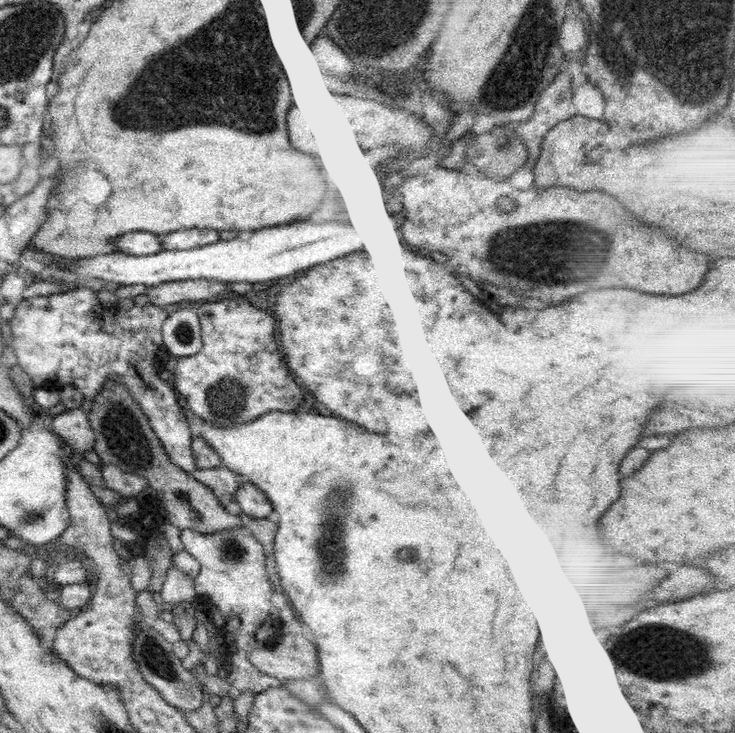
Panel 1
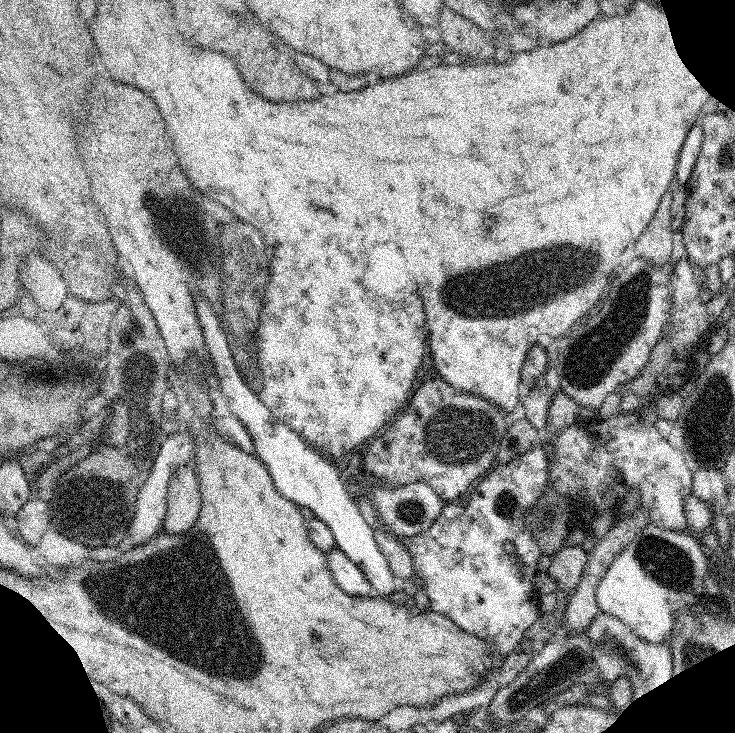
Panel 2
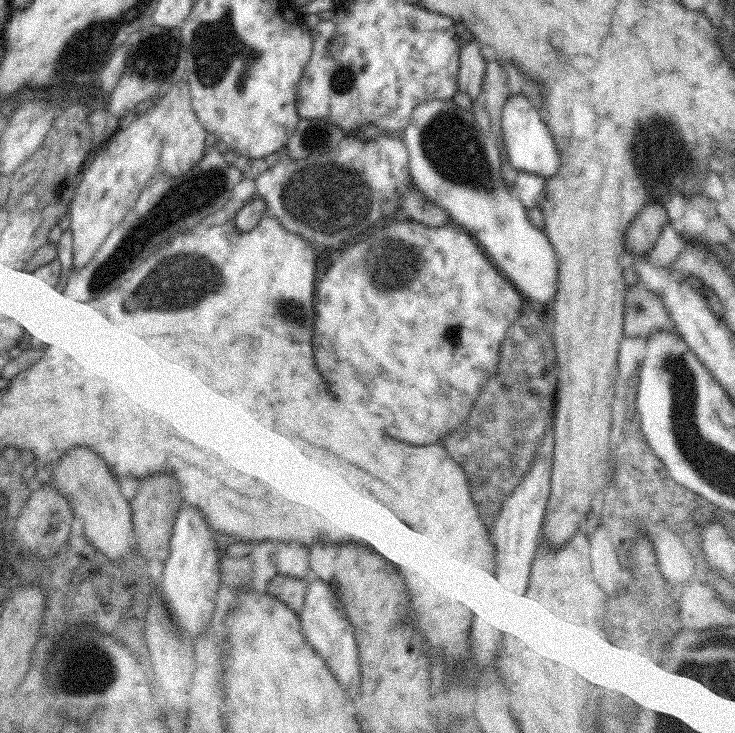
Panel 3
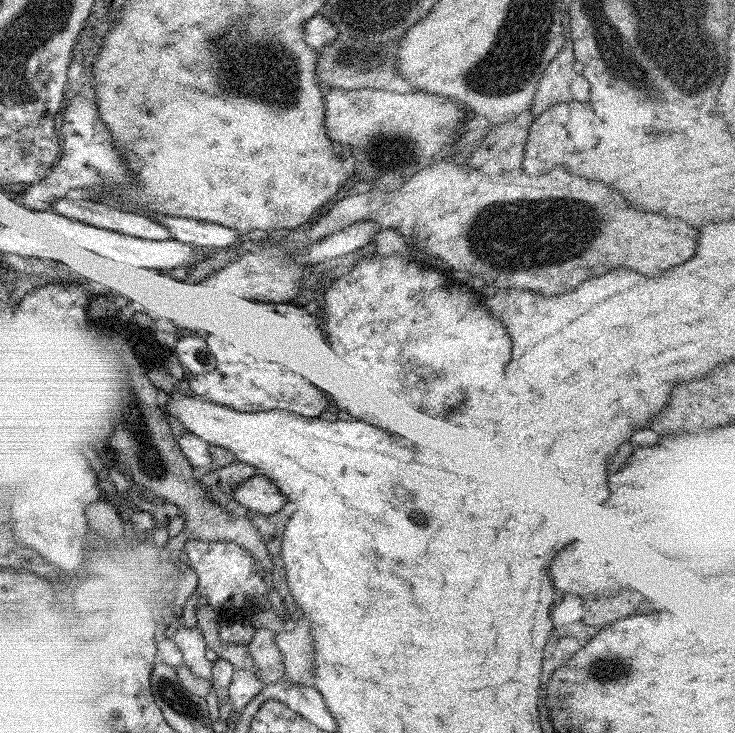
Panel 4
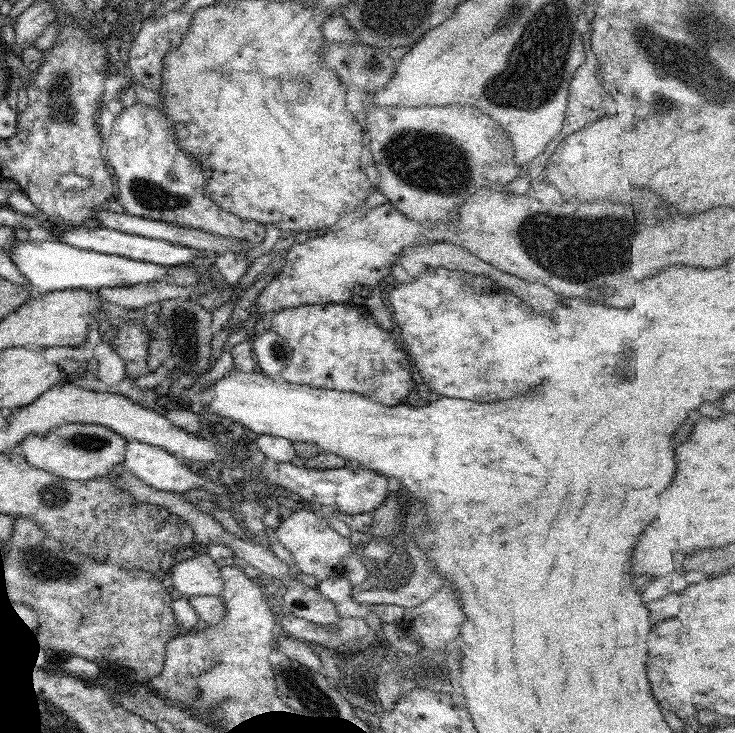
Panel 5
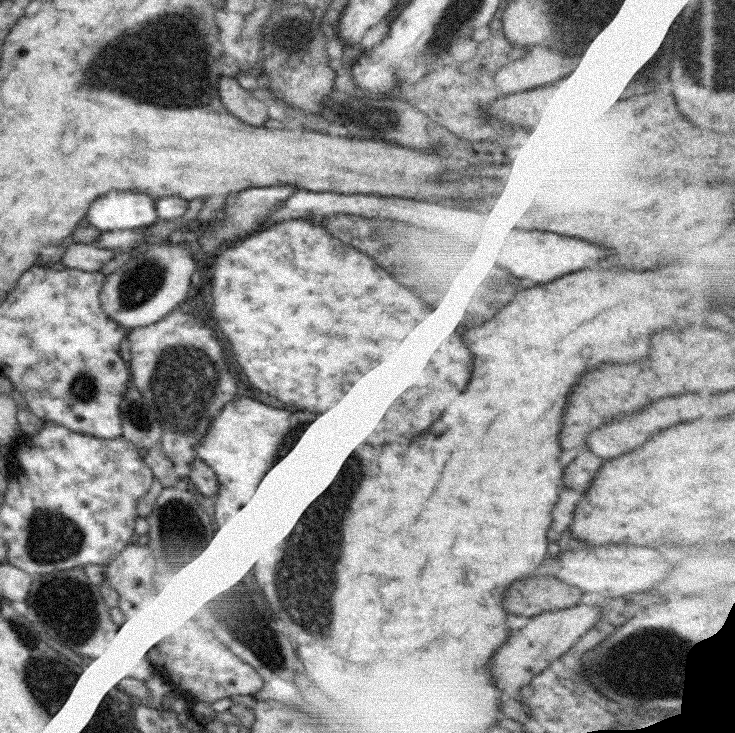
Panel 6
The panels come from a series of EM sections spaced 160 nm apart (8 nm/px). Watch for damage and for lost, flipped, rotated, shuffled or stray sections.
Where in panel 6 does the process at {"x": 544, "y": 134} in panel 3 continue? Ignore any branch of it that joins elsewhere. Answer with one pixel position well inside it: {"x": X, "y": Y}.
{"x": 120, "y": 209}

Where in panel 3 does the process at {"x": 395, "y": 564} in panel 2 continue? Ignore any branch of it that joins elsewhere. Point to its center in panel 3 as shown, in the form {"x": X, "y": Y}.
{"x": 471, "y": 66}

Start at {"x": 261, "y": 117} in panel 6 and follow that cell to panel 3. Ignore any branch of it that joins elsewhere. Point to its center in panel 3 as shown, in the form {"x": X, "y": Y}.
{"x": 641, "y": 235}

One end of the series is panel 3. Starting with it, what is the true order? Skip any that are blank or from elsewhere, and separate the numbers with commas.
3, 6, 2, 1, 4, 5

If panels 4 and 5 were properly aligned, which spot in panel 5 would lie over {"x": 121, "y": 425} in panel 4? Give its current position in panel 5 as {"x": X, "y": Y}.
{"x": 195, "y": 425}

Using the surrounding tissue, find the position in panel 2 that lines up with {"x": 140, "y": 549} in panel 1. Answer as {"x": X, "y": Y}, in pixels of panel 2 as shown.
{"x": 631, "y": 443}

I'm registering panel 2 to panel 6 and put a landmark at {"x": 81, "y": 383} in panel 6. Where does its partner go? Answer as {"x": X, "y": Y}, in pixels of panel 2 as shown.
{"x": 509, "y": 517}

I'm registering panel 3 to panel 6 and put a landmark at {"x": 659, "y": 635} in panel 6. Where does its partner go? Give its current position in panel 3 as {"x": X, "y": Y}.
{"x": 109, "y": 652}

